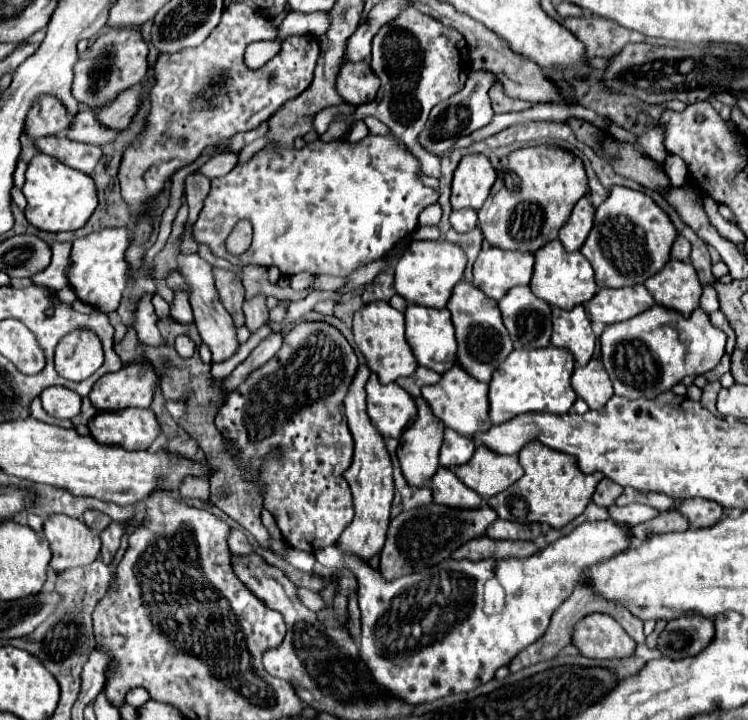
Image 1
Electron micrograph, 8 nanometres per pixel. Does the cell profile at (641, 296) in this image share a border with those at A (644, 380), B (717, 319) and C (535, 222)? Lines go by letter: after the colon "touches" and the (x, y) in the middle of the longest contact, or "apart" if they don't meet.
A: touches (632, 317)
B: apart
C: apart

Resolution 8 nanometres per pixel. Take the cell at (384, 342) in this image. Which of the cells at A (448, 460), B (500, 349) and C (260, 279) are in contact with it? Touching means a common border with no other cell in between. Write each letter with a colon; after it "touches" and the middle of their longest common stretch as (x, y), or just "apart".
A: apart
B: apart
C: apart

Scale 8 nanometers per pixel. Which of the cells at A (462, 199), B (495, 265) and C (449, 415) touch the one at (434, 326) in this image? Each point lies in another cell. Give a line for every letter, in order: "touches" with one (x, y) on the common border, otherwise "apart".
A: apart
B: apart
C: touches (449, 369)

